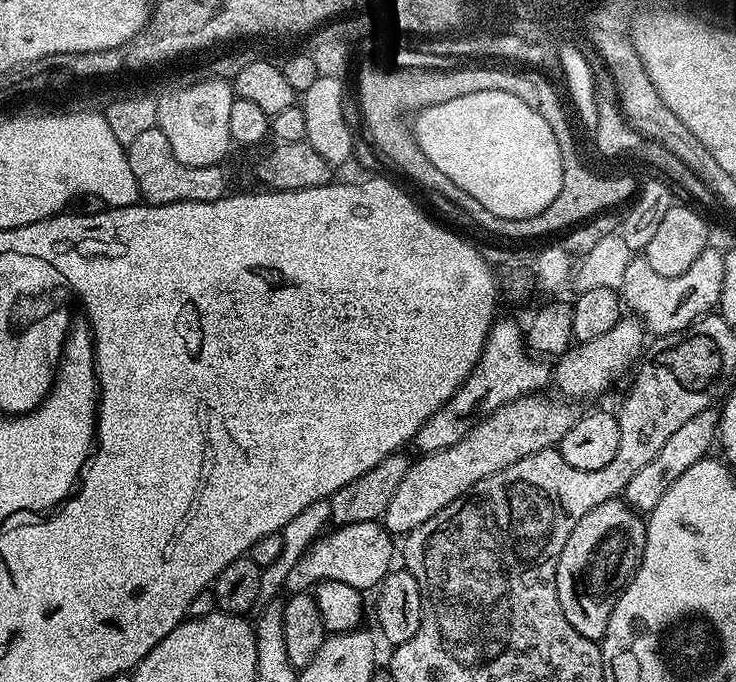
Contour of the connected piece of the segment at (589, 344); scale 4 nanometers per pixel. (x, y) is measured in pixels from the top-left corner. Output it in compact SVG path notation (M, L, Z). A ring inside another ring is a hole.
M624 314L617 324L606 330L606 334L598 334L598 338L573 343L554 364L554 384L560 387L559 395L576 401L583 396L596 396L599 392L606 391L615 380L623 378L624 371L632 363L635 365L641 359L644 336L646 337L646 329L643 323L635 315Z

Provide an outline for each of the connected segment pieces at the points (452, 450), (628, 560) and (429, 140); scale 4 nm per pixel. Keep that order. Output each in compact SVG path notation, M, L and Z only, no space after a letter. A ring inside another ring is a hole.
M529 394L519 396L514 402L506 402L506 406L478 421L462 442L454 442L454 446L446 446L446 450L421 455L417 464L416 461L409 463L406 478L402 478L398 490L394 490L394 498L390 498L390 506L382 517L384 527L393 534L410 533L438 514L438 510L469 492L482 478L526 458L526 454L556 448L572 425L573 405L544 395L548 394Z
M620 498L602 502L602 506L594 506L594 510L583 516L574 526L574 530L570 530L570 538L566 538L566 546L562 546L562 554L558 558L556 589L562 614L566 614L566 622L570 622L570 626L574 626L574 630L578 630L582 638L590 638L597 642L603 640L606 626L610 622L610 614L618 598L640 568L647 533L645 517Z
M499 90L462 94L462 98L450 98L450 102L431 104L428 108L419 109L415 113L415 117L419 121L420 143L423 144L424 151L432 157L436 164L440 165L444 172L447 172L448 176L456 180L456 183L467 188L468 192L472 192L472 195L482 202L482 206L486 206L486 210L490 210L490 214L498 214L498 218L514 218L515 220L530 218L534 214L542 214L542 210L546 210L546 206L550 206L550 202L554 202L554 198L558 198L558 190L562 190L562 178L564 177L562 154L560 153L561 143L555 140L555 130L546 124L542 115L531 109L526 102L522 102L522 99Z

